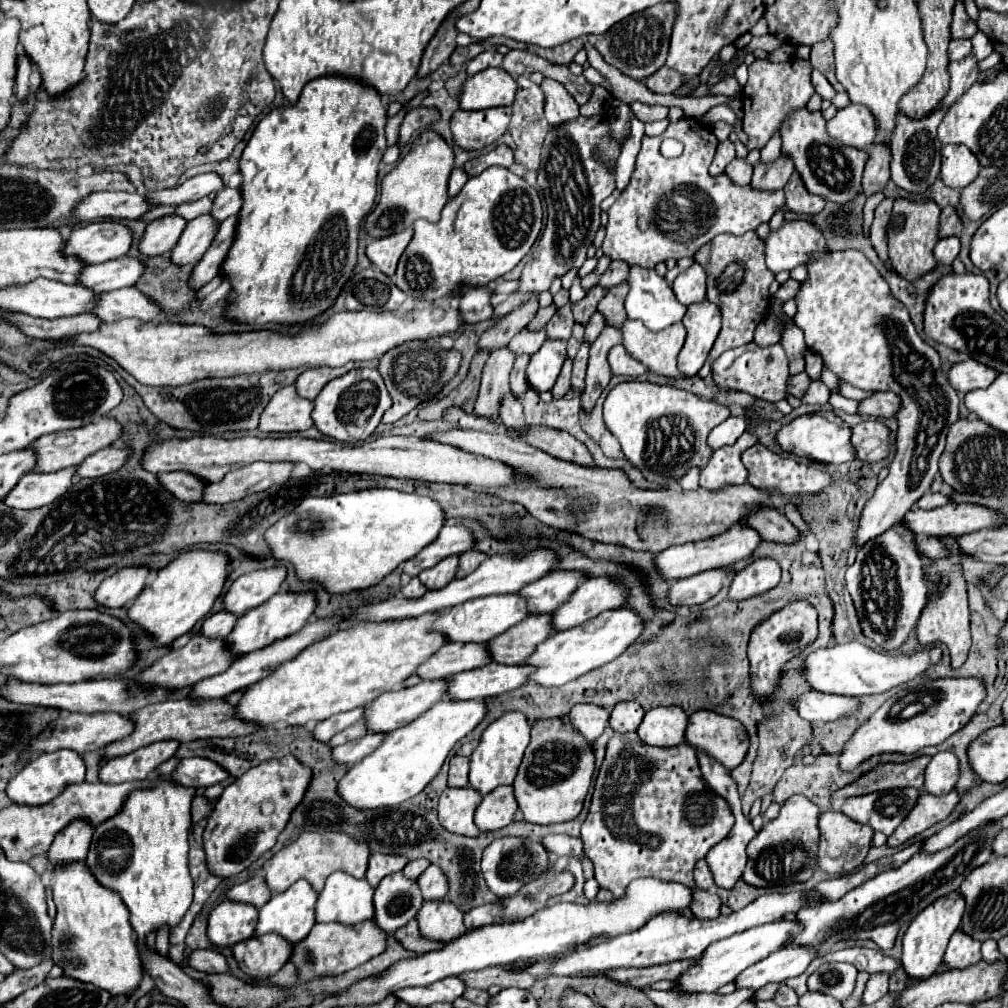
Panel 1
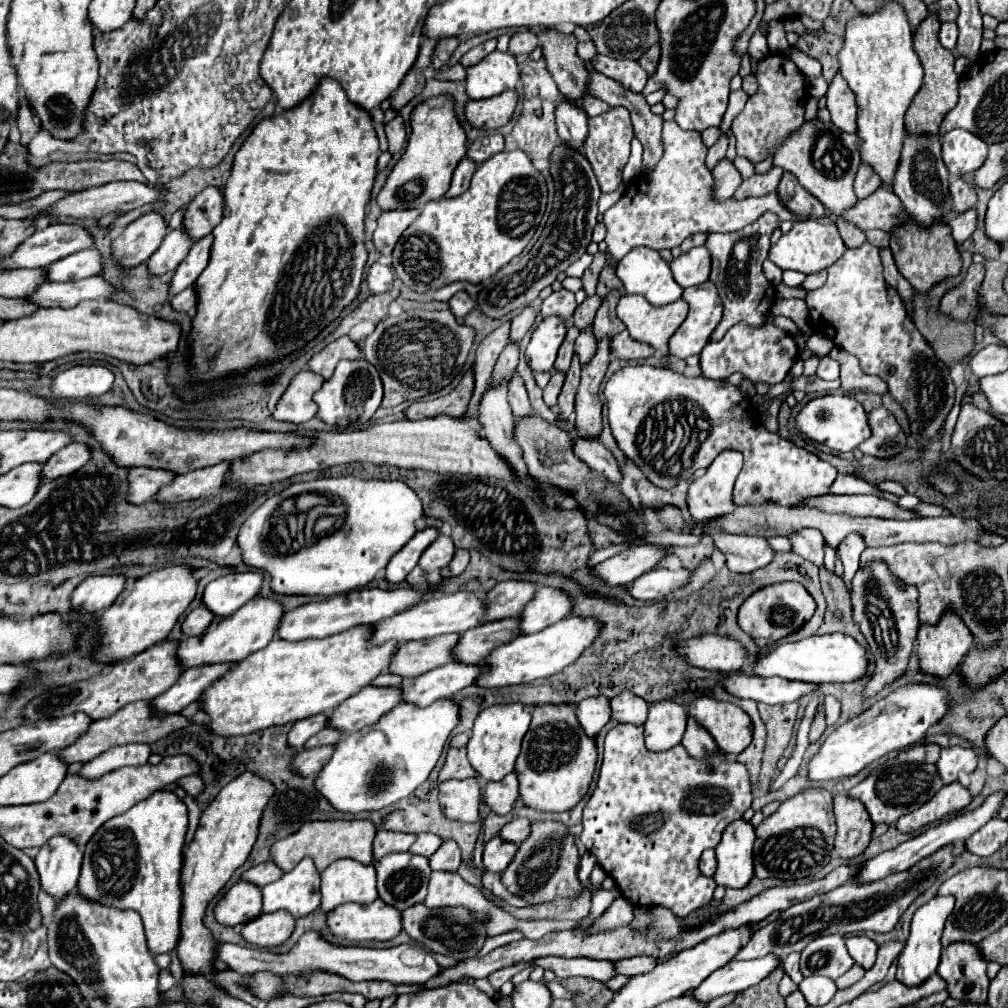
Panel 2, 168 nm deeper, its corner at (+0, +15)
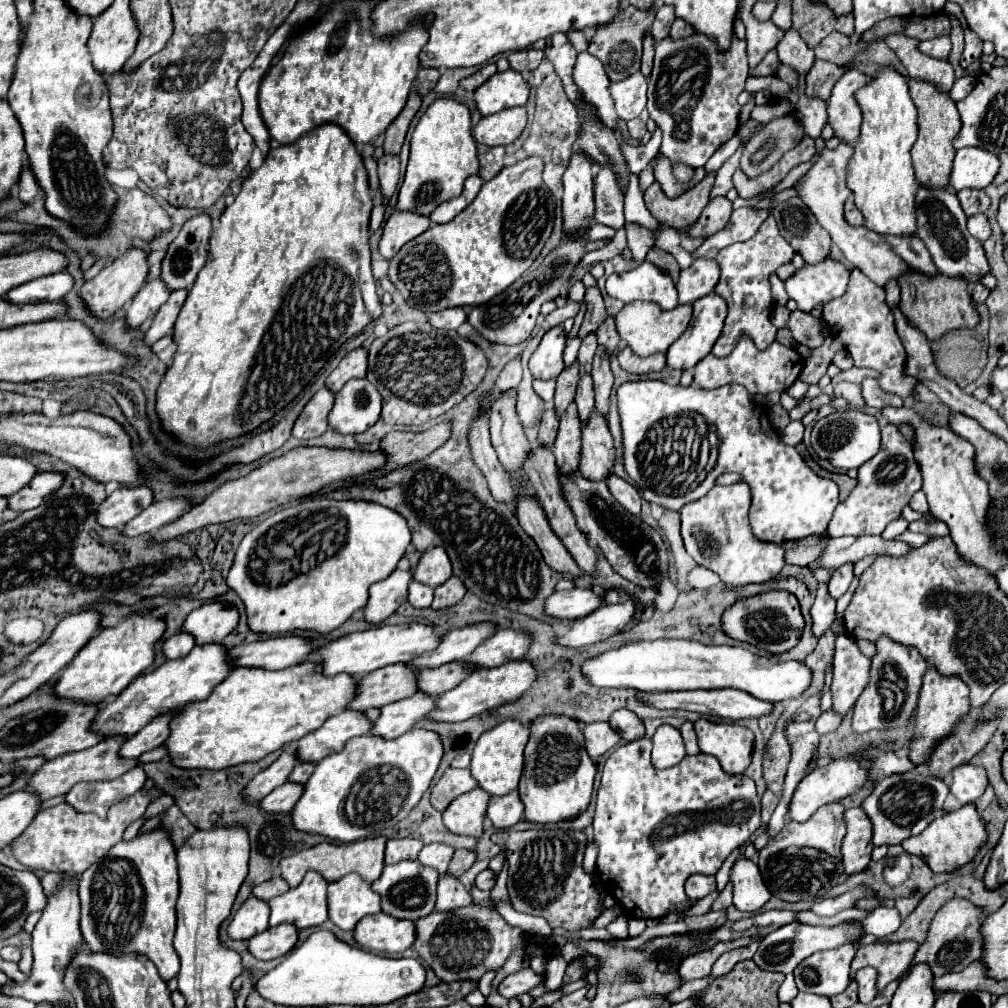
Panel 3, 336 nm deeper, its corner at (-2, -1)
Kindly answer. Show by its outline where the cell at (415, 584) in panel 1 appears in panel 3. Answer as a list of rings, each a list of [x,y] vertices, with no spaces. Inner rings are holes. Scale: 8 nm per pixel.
[[[412,580],[410,588],[408,588],[408,602],[414,608],[428,608],[432,604],[432,594],[434,594],[434,590],[430,586],[424,586],[424,584]]]

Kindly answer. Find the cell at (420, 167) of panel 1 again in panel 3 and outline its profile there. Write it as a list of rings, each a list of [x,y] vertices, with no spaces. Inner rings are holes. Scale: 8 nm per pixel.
[[[438,98],[430,104],[412,134],[410,160],[398,194],[396,210],[414,208],[414,212],[428,216],[442,202],[460,196],[464,180],[472,174],[478,174],[478,154],[470,132],[470,110],[458,100]]]

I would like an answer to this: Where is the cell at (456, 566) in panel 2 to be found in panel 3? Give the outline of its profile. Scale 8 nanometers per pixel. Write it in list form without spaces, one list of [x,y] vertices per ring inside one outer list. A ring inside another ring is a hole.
[[[452,576],[452,578],[446,580],[446,584],[440,584],[438,588],[434,588],[432,608],[442,610],[442,608],[448,608],[448,606],[454,606],[464,598],[464,594],[466,594],[464,584],[456,576]]]

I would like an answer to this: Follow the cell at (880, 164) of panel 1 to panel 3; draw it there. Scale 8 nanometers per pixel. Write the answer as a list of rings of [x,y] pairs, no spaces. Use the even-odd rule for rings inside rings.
[[[852,196],[846,200],[846,206],[844,206],[844,218],[846,218],[846,222],[852,224],[852,226],[860,226],[860,224],[864,222],[864,216],[862,216],[860,210],[856,208]]]

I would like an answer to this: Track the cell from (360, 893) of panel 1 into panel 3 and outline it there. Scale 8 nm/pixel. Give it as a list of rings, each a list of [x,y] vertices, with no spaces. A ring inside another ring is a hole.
[[[348,874],[328,884],[328,914],[342,930],[354,930],[370,914],[380,912],[380,896],[358,874]]]

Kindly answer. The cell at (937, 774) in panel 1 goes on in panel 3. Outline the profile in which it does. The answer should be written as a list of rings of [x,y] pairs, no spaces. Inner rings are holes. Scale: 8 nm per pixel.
[[[962,764],[952,770],[950,792],[960,800],[960,804],[972,804],[984,794],[988,786],[988,776],[982,766]]]

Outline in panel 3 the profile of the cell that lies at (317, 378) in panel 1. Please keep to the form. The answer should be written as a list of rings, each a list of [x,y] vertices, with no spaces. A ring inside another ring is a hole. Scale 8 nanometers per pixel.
[[[356,348],[356,350],[348,352],[342,358],[338,368],[328,376],[326,386],[332,392],[338,392],[348,380],[364,378],[366,376],[366,368],[368,368],[368,350],[366,348]]]

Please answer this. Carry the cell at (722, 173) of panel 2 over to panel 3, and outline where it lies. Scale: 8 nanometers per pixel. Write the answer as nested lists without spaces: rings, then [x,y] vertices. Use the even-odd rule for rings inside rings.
[[[714,198],[708,202],[708,206],[702,210],[700,218],[696,220],[696,224],[692,226],[692,236],[700,236],[700,238],[708,238],[716,232],[720,232],[732,214],[732,202],[726,198]]]

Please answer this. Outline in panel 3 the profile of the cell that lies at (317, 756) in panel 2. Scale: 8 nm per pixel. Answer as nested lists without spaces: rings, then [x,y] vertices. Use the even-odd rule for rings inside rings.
[[[282,784],[280,788],[274,788],[264,800],[260,800],[260,810],[264,814],[286,814],[294,808],[296,800],[302,796],[302,784]]]

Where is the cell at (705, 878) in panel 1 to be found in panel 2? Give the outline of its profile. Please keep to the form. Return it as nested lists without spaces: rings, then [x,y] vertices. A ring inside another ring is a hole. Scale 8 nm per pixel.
[[[706,850],[700,858],[700,872],[704,876],[714,876],[714,870],[716,870],[716,856],[714,856],[714,850]]]

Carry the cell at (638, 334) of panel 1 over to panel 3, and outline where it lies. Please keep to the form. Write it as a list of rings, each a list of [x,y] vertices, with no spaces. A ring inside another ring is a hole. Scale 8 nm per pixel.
[[[632,302],[624,306],[616,316],[616,328],[620,338],[634,350],[638,356],[650,356],[656,352],[666,354],[668,346],[682,336],[684,328],[688,326],[692,316],[692,306],[676,306],[672,310],[662,310],[658,304],[652,302]]]

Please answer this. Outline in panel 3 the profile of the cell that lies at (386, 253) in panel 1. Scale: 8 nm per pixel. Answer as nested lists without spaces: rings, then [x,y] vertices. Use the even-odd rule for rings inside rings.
[[[396,210],[384,224],[384,234],[380,240],[380,254],[390,260],[406,242],[420,236],[428,226],[430,226],[428,216],[420,216],[418,212]]]

